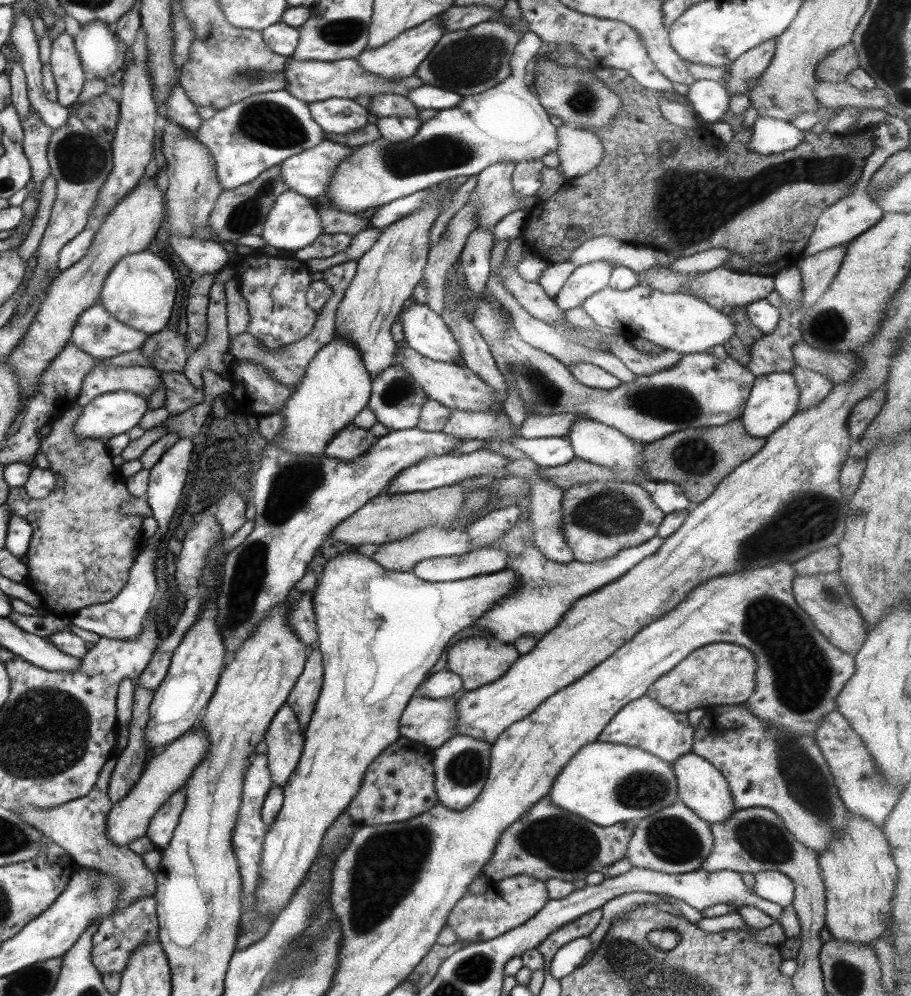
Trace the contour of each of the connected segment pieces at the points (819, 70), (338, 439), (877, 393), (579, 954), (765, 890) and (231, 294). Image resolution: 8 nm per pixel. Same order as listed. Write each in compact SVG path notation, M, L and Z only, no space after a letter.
M849 43L827 54L827 58L821 61L814 70L819 81L843 82L847 75L858 67L857 51Z
M349 424L325 445L324 455L338 458L341 462L352 462L373 446L377 439L369 429Z
M884 386L875 390L868 397L854 404L848 416L846 427L851 441L857 441L867 425L877 416L885 401Z
M588 936L570 940L557 949L549 962L548 973L555 980L561 980L584 963L590 950L592 950L592 944Z
M764 871L754 876L754 893L779 906L789 906L795 893L793 882L776 871Z
M235 278L229 279L223 285L226 299L226 318L228 340L233 337L245 333L247 325L249 325L249 313L246 309L245 300L241 297L240 290Z

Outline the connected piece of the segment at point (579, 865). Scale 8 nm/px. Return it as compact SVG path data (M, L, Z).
M547 794L501 833L482 873L489 882L520 875L543 882L549 879L567 883L582 880L589 873L601 872L626 856L629 839L639 821L635 819L602 827L557 808Z

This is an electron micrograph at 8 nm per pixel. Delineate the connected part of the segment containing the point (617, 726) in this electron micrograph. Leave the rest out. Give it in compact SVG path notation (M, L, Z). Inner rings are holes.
M643 695L624 704L603 727L603 730L597 736L597 741L636 747L672 765L679 756L691 753L693 729L687 722L687 712L673 712L671 709L665 708L648 696Z

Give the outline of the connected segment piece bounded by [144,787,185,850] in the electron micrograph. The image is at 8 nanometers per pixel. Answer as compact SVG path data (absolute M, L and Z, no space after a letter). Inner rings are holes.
M181 787L168 796L167 800L155 810L153 818L147 823L144 835L152 842L157 850L165 848L170 841L173 829L185 806L184 792Z

